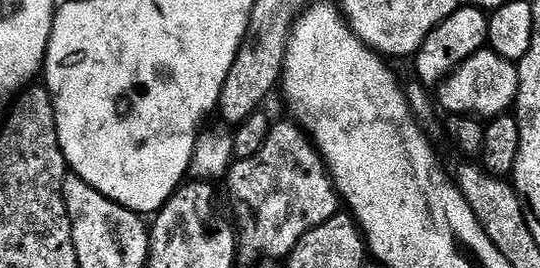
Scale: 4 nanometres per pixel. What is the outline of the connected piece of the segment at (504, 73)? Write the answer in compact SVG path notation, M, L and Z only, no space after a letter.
M484 49L464 63L438 84L437 103L451 115L494 117L510 112L519 96L519 69L512 60L503 59L496 51Z

